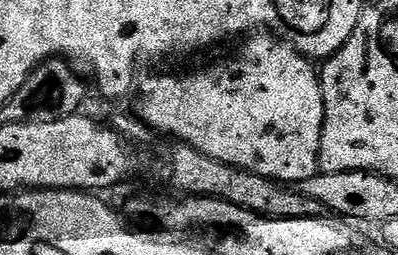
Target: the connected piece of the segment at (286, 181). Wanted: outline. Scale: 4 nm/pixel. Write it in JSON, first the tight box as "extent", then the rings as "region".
{"extent":[136,34,325,186],"region":[[[253,34],[249,41],[230,58],[226,64],[218,68],[201,68],[198,72],[189,72],[186,76],[153,76],[145,85],[142,83],[141,97],[137,100],[136,115],[150,129],[166,132],[174,136],[174,141],[182,144],[190,144],[195,150],[207,154],[224,164],[230,164],[233,168],[241,168],[244,172],[254,172],[260,176],[266,176],[269,180],[278,181],[286,186],[300,185],[302,180],[309,180],[319,171],[319,157],[321,155],[321,135],[323,134],[323,122],[325,121],[325,107],[323,106],[323,90],[321,78],[314,61],[305,56],[299,50],[295,50],[286,40],[282,40],[272,34]]]}

